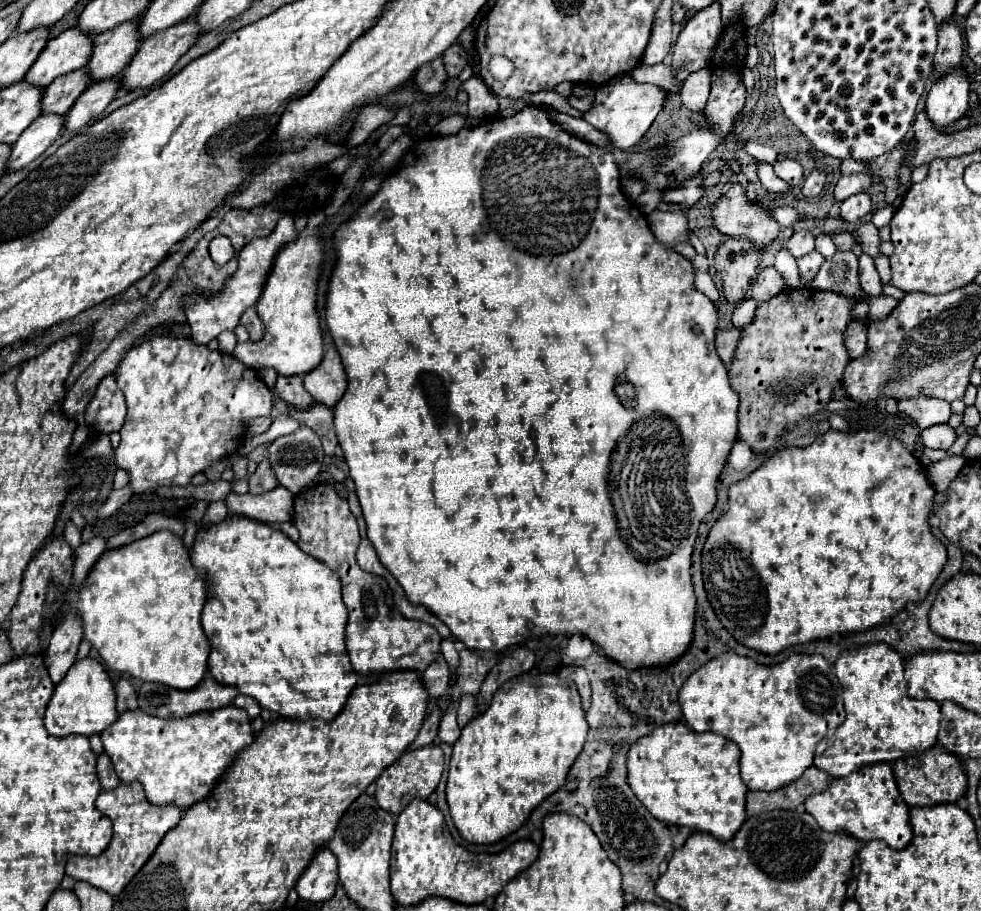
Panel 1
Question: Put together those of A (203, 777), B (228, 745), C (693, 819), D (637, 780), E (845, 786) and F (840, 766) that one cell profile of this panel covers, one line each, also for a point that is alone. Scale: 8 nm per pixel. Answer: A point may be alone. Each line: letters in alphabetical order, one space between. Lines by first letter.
A B
C D
E
F

